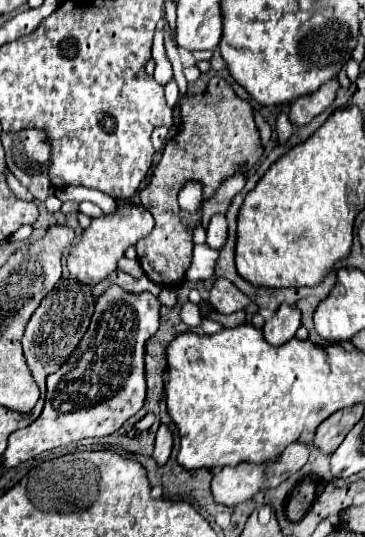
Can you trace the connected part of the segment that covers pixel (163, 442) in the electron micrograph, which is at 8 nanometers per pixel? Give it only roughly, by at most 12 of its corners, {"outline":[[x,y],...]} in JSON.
{"outline":[[161,424],[155,438],[153,458],[165,464],[171,448],[173,434]]}

